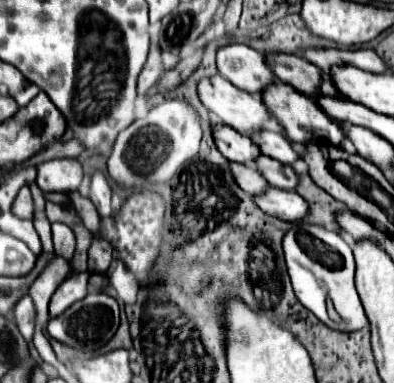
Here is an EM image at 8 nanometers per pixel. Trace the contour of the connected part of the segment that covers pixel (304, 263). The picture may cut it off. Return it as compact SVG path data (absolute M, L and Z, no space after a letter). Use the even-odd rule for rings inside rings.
M305 221L299 223L297 227L293 225L283 237L283 253L297 299L319 321L323 321L331 329L343 329L343 331L357 331L369 325L367 315L361 307L361 299L355 289L355 261L347 259L353 257L351 247L343 241L343 237L337 231L329 231L321 225L313 225ZM329 301L333 303L333 309L341 317L341 323L329 319L327 315Z

